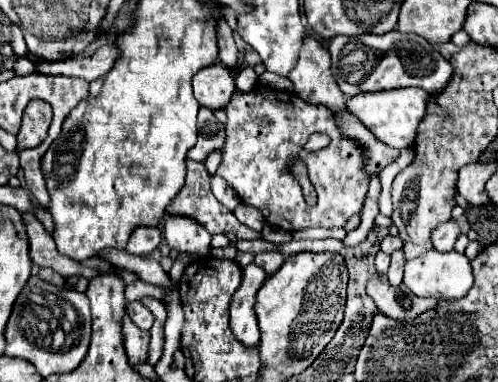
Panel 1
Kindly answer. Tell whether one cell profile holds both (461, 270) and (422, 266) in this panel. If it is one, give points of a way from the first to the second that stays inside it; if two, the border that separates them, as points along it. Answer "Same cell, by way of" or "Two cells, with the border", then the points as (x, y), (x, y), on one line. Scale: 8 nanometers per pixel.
Same cell, by way of (441, 275)

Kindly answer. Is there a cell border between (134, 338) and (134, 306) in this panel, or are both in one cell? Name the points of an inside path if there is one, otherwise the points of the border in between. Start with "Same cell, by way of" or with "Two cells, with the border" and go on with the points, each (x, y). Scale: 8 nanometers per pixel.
Two cells, with the border (126, 314), (129, 316), (129, 319), (131, 319), (131, 321), (135, 323), (137, 327), (139, 327), (139, 329), (150, 330)

